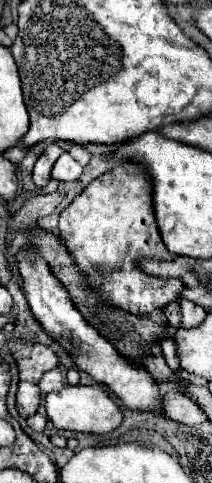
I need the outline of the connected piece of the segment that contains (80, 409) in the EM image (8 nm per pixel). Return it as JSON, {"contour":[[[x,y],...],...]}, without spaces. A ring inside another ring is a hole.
{"contour":[[[65,386],[61,392],[51,392],[45,396],[45,408],[49,418],[59,430],[77,430],[85,434],[109,434],[123,422],[121,408],[111,396],[107,396],[107,390],[101,386]]]}

